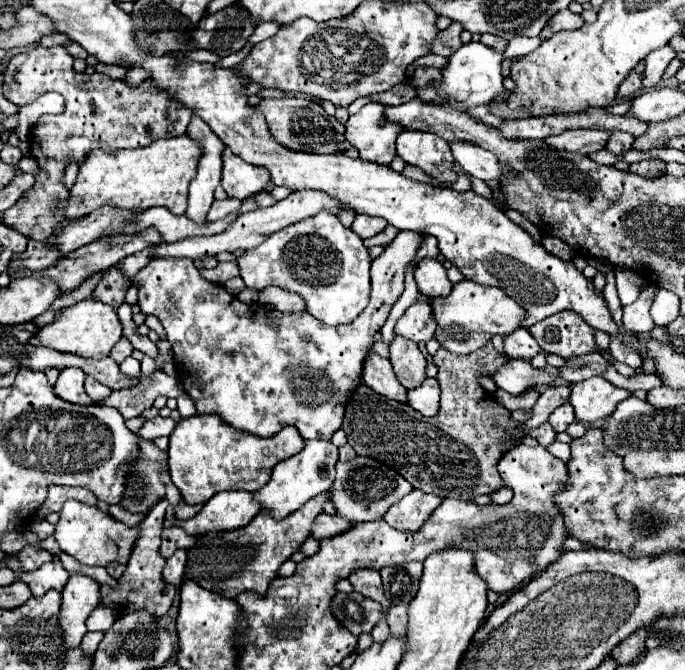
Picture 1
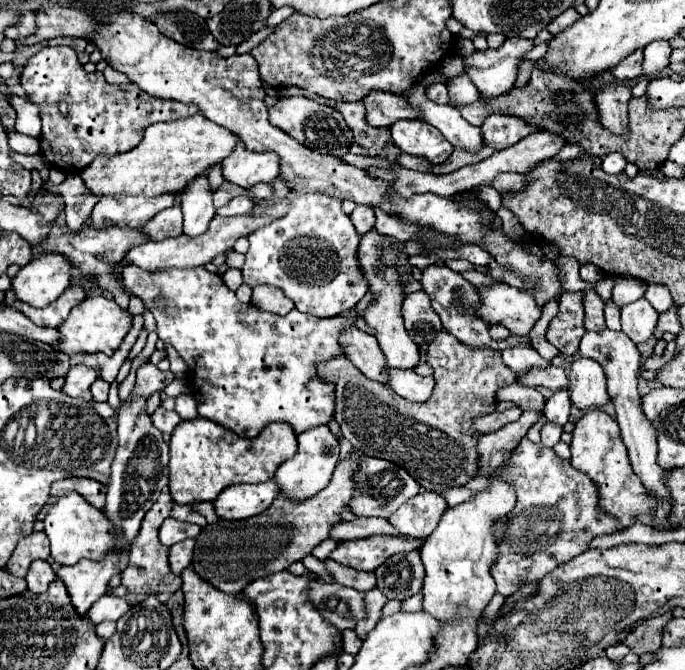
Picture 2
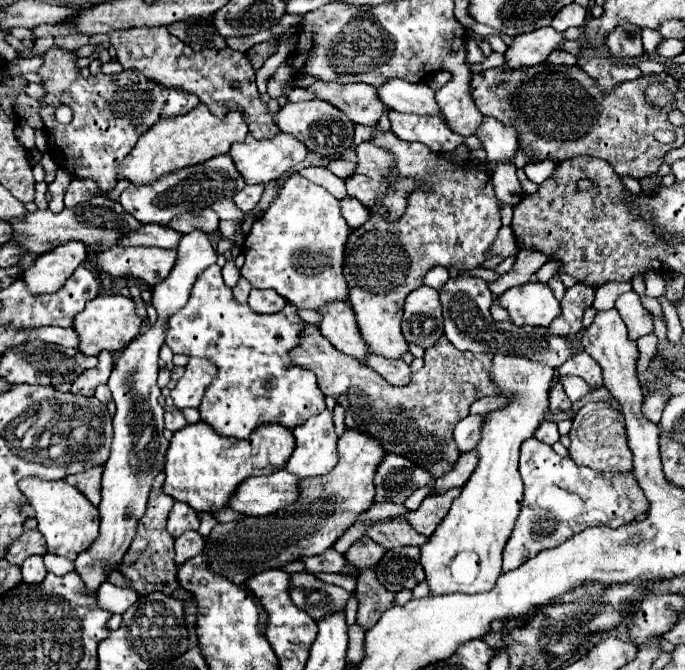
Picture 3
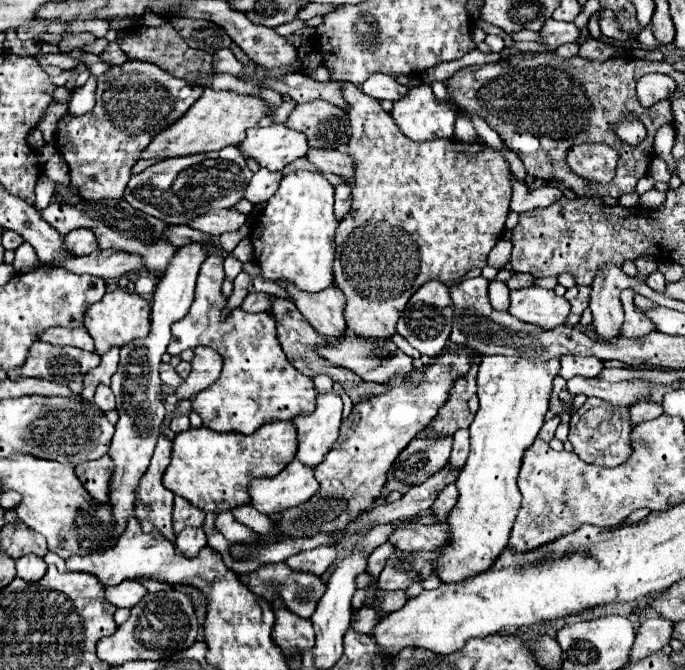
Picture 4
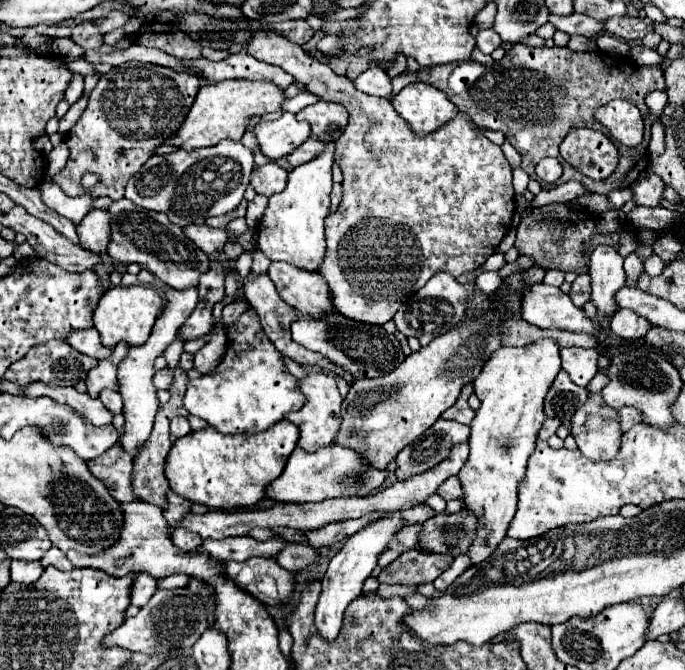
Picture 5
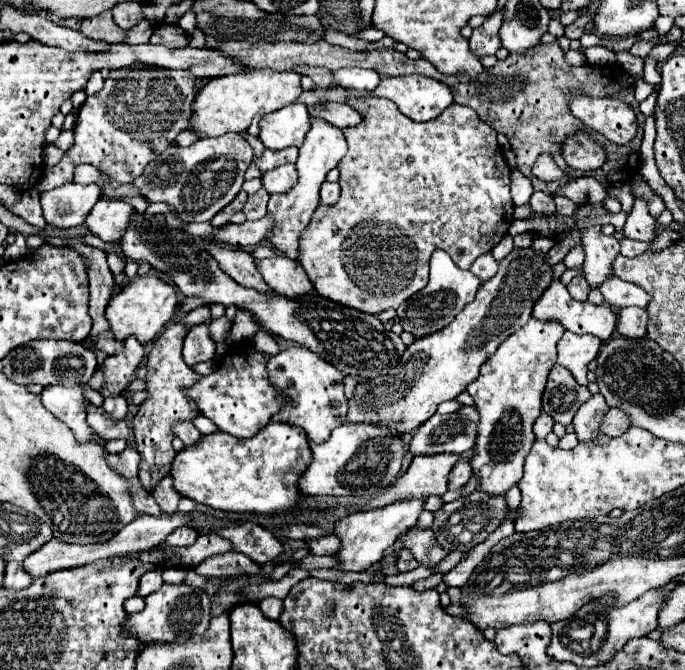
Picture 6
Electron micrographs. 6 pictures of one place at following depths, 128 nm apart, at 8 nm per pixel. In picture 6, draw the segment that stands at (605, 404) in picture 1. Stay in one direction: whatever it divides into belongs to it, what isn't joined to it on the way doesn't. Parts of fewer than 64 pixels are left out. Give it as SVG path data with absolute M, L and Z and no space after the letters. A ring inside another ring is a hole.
M566 330L558 342L558 362L566 366L580 384L586 386L588 384L586 366L596 358L598 350L600 350L600 340L596 340L596 336L590 334L578 336Z

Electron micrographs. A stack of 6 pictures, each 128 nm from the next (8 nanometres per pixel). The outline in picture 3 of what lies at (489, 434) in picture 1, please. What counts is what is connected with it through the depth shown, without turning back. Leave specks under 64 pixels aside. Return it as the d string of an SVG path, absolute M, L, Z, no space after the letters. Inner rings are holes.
M304 324L298 344L300 346L292 348L288 356L296 366L312 370L320 390L326 396L334 396L346 408L346 426L374 432L388 452L416 460L416 464L428 468L434 478L460 456L452 438L454 426L470 414L474 400L492 394L492 382L488 380L492 354L460 352L444 336L436 346L426 350L424 368L414 372L410 384L400 388L384 382L384 378L356 358L336 350L314 324ZM396 406L404 406L406 412L396 414Z

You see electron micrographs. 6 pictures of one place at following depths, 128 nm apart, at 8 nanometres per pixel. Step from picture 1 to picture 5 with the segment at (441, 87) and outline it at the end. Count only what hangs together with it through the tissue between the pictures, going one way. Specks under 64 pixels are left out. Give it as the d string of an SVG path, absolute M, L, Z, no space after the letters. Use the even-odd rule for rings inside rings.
M570 14L570 16L550 16L550 22L566 32L566 34L584 34L584 36L594 36L594 34L604 34L606 20L594 20L586 14Z

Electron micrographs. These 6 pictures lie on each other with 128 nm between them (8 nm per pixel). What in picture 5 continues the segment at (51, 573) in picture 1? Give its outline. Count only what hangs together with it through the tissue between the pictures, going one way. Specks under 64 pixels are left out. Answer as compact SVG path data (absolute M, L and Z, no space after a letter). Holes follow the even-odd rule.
M16 560L10 566L10 578L16 584L32 584L32 582L36 582L40 578L42 572L44 570L40 568L38 562L24 562L24 560L20 562L20 560Z

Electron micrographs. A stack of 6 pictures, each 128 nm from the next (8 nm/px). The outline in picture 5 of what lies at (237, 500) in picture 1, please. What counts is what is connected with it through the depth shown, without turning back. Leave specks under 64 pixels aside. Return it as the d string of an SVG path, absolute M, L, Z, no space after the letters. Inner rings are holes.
M332 442L324 448L318 448L316 452L306 452L298 446L288 458L282 476L276 478L272 486L268 486L268 498L278 502L320 502L326 498L342 496L370 496L384 484L388 474L390 468L372 468L360 452L348 446Z

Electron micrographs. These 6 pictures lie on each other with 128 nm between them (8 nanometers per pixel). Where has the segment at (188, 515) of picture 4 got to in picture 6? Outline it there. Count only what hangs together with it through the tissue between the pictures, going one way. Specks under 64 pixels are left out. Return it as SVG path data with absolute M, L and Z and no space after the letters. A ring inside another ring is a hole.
M166 474L166 476L154 486L152 496L154 496L156 502L160 504L160 508L164 508L168 514L176 512L180 494L174 490L174 486L172 486L172 476L170 476L170 474Z

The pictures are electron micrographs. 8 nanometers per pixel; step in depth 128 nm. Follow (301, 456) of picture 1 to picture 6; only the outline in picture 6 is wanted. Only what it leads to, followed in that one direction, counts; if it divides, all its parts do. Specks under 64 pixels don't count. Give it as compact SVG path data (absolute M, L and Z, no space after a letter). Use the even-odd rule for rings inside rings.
M290 346L266 362L268 380L278 390L278 396L284 398L284 408L280 408L272 420L274 422L286 422L290 426L300 426L308 440L312 442L324 442L332 428L346 422L348 412L348 400L344 396L344 374L334 368L330 362L322 360L316 352L304 348L304 346Z

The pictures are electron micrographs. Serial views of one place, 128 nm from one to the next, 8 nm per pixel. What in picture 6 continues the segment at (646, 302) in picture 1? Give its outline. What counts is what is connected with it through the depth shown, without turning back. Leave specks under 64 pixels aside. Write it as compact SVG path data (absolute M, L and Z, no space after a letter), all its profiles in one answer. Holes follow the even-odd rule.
M630 306L622 308L618 314L618 326L616 330L626 338L644 338L648 328L648 312L646 308Z

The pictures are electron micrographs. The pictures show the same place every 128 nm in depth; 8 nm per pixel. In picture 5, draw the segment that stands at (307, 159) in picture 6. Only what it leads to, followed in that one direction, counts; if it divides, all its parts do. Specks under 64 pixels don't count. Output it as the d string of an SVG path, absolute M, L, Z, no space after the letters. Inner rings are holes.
M322 142L324 150L310 162L296 166L282 192L270 196L262 224L258 226L258 248L270 260L284 260L304 270L318 270L324 256L324 216L330 212L334 142Z

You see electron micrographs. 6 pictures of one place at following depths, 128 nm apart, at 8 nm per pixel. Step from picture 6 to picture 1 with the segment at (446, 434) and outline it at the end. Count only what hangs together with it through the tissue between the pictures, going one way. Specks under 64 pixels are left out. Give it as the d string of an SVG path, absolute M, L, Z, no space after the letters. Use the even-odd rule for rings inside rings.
M356 456L350 462L336 464L336 480L332 484L332 502L338 510L338 516L344 516L352 522L374 522L380 520L386 510L412 492L412 484L402 478L396 470L364 456Z

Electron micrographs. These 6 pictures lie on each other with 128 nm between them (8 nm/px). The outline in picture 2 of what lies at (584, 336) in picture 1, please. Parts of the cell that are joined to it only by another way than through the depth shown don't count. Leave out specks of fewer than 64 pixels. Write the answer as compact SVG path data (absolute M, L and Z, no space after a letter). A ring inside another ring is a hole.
M580 290L580 292L564 292L562 296L560 296L560 310L558 310L558 314L552 318L552 322L550 322L550 326L548 326L548 332L546 332L546 338L548 338L548 342L550 344L554 344L562 354L576 354L576 350L578 350L578 344L580 344L580 338L584 336L584 332L586 332L586 328L584 328L584 324L582 324L582 320L584 320L584 290Z

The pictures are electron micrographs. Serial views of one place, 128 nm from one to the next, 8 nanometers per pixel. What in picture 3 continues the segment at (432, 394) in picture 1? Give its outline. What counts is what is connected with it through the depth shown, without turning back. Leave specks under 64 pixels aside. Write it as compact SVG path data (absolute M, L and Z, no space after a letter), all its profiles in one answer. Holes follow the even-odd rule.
M368 354L362 364L378 372L392 386L408 384L408 376L412 374L410 366L402 358L382 358L378 354Z

